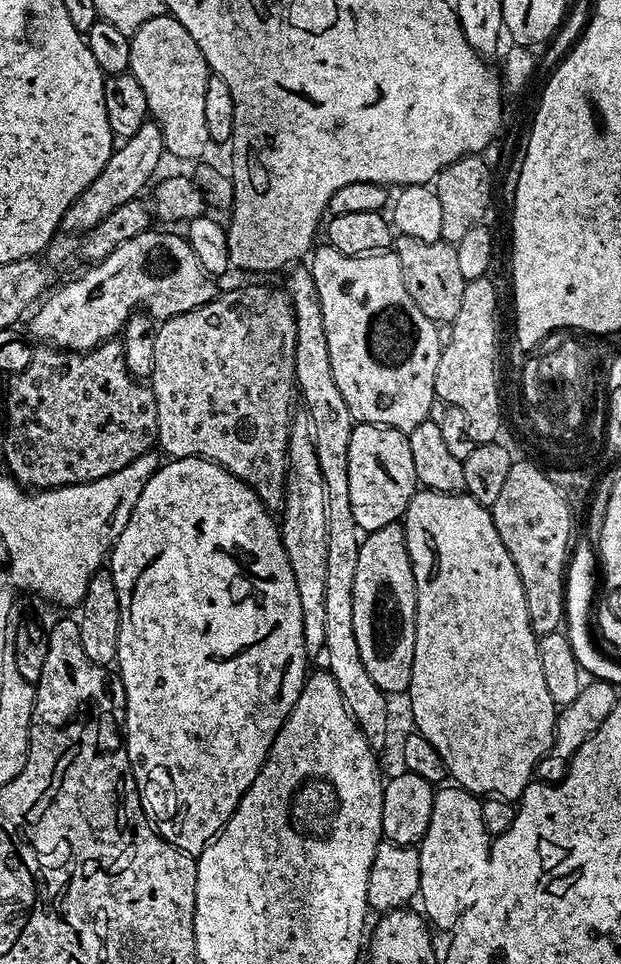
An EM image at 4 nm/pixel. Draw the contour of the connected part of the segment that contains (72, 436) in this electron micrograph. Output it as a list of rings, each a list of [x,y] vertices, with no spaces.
[[[115,339],[105,340],[97,348],[91,348],[88,352],[69,352],[55,346],[40,346],[35,349],[30,358],[30,366],[26,370],[15,373],[8,384],[8,397],[4,400],[4,412],[8,415],[8,425],[4,428],[4,460],[8,463],[7,471],[13,480],[23,484],[29,490],[42,488],[61,488],[67,484],[81,484],[102,478],[106,474],[114,474],[122,470],[134,458],[138,458],[143,452],[153,447],[156,439],[156,403],[151,387],[141,382],[126,366],[123,343]]]

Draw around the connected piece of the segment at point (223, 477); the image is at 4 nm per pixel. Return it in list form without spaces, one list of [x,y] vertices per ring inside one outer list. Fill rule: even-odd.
[[[201,456],[169,459],[164,463],[157,467],[150,482],[146,482],[146,490],[142,490],[142,498],[138,498],[138,506],[134,506],[134,514],[130,514],[126,530],[122,530],[110,553],[112,581],[120,599],[120,629],[115,667],[120,668],[118,679],[124,687],[122,732],[126,737],[128,759],[139,767],[141,764],[148,768],[150,775],[160,775],[172,791],[176,832],[172,828],[163,829],[162,835],[183,852],[199,854],[232,817],[244,792],[252,785],[264,765],[278,730],[286,722],[294,702],[298,702],[298,694],[310,668],[310,653],[306,650],[302,634],[302,602],[298,602],[298,585],[294,582],[294,570],[290,570],[284,543],[280,540],[277,521],[272,521],[273,513],[261,503],[258,494],[249,484],[242,482],[222,466],[203,460]]]

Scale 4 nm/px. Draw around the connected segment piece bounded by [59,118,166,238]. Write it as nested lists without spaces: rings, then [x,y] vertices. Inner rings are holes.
[[[150,118],[142,126],[138,126],[138,134],[127,137],[121,144],[124,145],[121,148],[119,145],[106,162],[106,166],[102,166],[98,178],[94,178],[94,182],[90,182],[90,186],[86,186],[86,190],[68,207],[60,220],[61,233],[65,232],[66,235],[75,238],[84,236],[98,226],[108,214],[118,210],[123,203],[137,199],[141,195],[140,191],[149,187],[148,179],[155,174],[160,159],[165,159],[166,156],[160,125]]]

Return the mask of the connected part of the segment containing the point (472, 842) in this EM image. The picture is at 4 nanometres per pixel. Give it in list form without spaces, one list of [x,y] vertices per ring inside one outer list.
[[[440,786],[435,789],[434,792],[434,806],[430,810],[430,826],[426,826],[426,834],[424,839],[420,841],[418,847],[420,850],[420,894],[418,897],[419,903],[424,903],[422,907],[423,915],[426,917],[429,925],[433,929],[439,930],[439,928],[445,928],[445,930],[451,930],[456,927],[456,924],[460,921],[460,915],[465,912],[472,904],[473,895],[480,883],[483,880],[486,870],[488,869],[488,849],[490,847],[490,837],[486,826],[482,826],[482,800],[474,792],[467,792],[465,788],[459,786],[451,786],[452,788],[446,788],[447,786]]]

